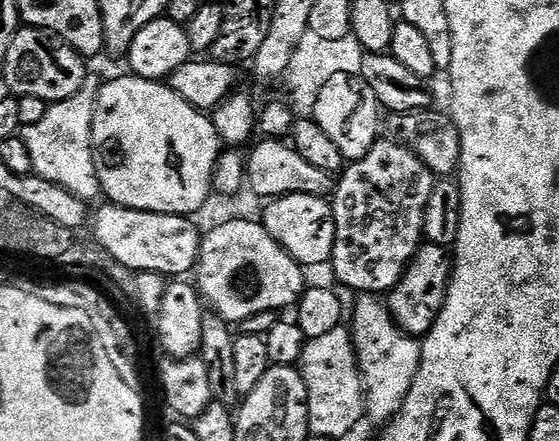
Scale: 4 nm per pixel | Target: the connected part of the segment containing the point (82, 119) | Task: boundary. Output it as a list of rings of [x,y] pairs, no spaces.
[[[99,79],[85,80],[78,94],[59,100],[57,104],[48,105],[46,115],[34,122],[34,126],[24,128],[22,132],[26,150],[30,150],[32,172],[70,190],[70,194],[85,202],[93,202],[92,200],[101,199],[102,196],[92,149],[94,110],[100,85]]]

